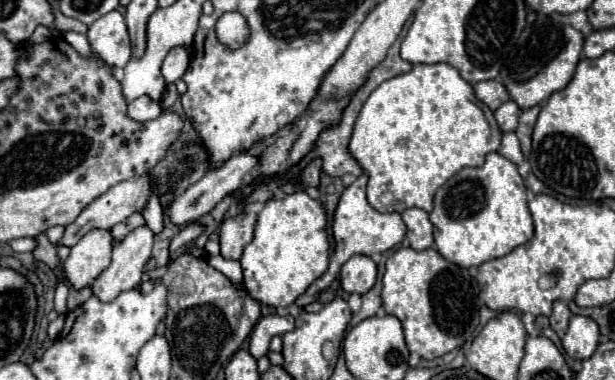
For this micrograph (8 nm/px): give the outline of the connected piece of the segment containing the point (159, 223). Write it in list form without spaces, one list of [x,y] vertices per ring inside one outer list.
[[[154,187],[154,195],[150,195],[148,203],[146,203],[146,209],[142,211],[144,219],[146,219],[146,225],[154,231],[154,233],[160,233],[162,227],[164,227],[164,221],[162,221],[162,207],[160,207],[160,201],[158,201],[158,187]]]

